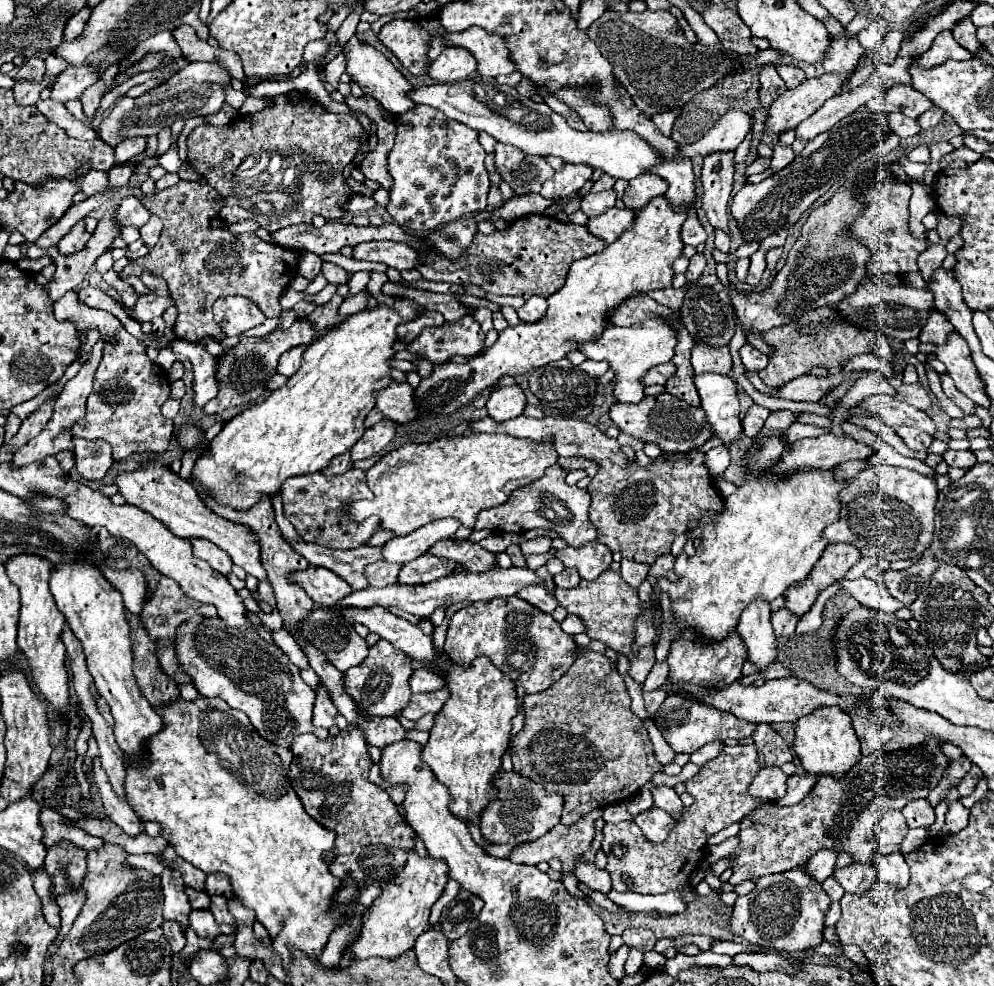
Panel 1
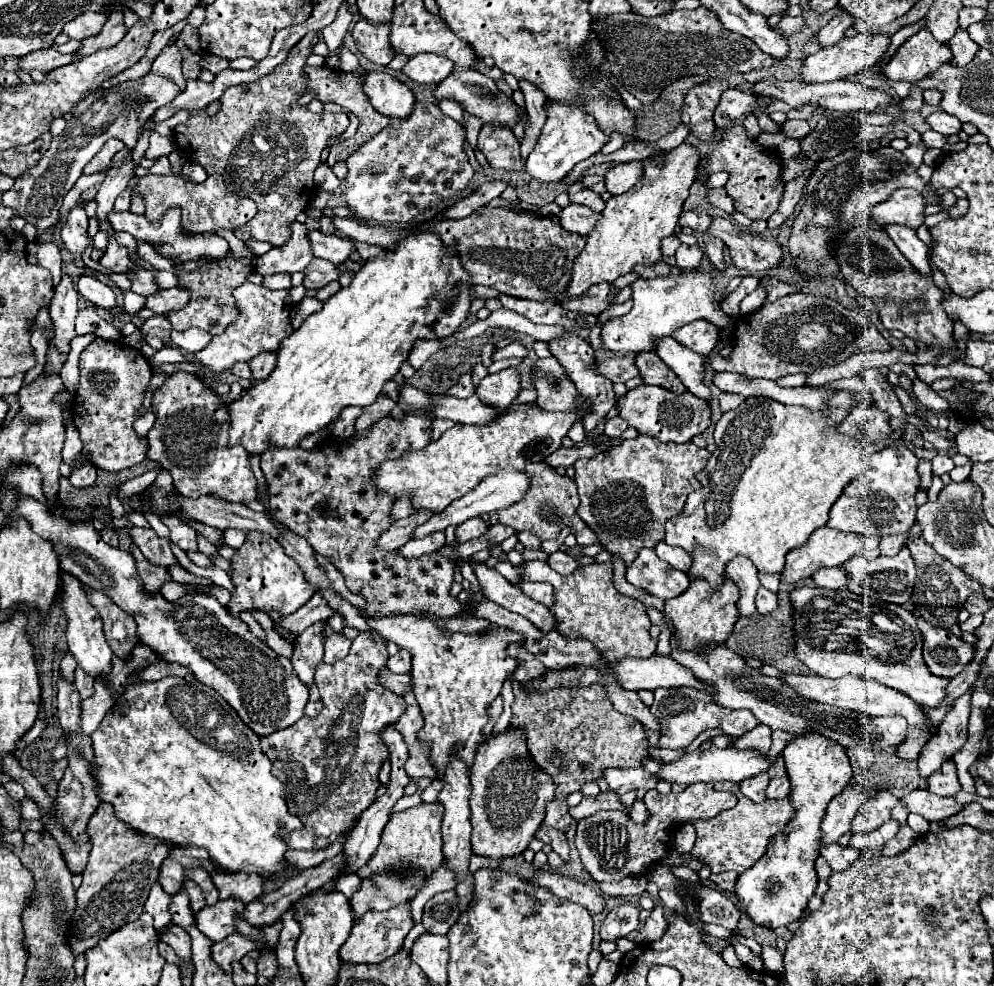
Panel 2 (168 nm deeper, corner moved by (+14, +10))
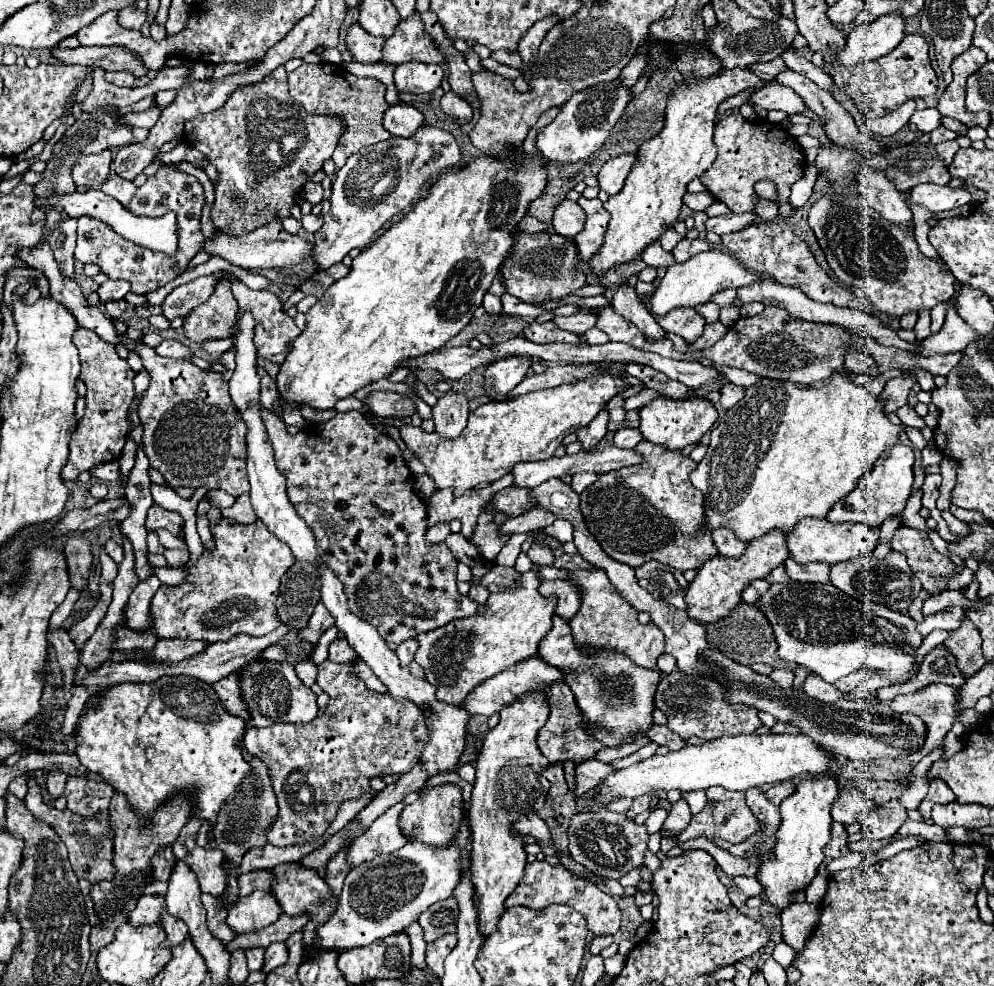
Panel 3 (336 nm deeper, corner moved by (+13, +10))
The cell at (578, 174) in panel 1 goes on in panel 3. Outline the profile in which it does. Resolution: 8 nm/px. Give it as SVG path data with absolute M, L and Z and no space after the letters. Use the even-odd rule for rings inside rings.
M621 78L613 82L595 84L583 92L573 94L567 102L561 104L559 114L553 122L539 130L537 150L545 156L547 162L577 162L591 156L605 142L609 130L615 126L625 106L631 102L631 86L621 86Z

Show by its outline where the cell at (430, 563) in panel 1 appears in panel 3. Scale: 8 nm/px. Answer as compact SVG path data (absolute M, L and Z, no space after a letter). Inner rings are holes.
M535 508L535 510L529 510L529 512L513 518L513 520L507 520L503 524L501 532L507 532L507 534L531 532L531 530L539 530L539 528L549 526L553 520L555 520L553 512L547 512L545 508Z

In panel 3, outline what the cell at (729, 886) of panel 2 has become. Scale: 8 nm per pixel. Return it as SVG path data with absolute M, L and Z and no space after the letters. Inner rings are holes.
M733 878L733 880L739 886L739 890L743 894L747 894L747 896L759 896L759 894L763 894L763 886L755 878Z

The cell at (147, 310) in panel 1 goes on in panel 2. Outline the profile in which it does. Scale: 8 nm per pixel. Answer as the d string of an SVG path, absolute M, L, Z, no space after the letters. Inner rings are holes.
M168 288L168 290L158 290L150 296L146 296L146 306L156 314L168 314L170 310L182 308L188 302L188 298L190 298L188 290Z

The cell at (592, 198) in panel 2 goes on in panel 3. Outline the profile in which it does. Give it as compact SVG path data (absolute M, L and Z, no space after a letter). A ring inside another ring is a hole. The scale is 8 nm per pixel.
M581 196L579 206L585 210L587 222L585 222L585 228L573 238L573 244L577 248L579 260L589 262L591 256L595 256L595 252L599 252L603 244L603 236L609 224L609 212L603 208L603 202L599 198L587 200Z

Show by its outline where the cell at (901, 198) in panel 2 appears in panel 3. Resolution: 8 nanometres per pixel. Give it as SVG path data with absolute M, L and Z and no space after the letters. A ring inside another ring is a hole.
M919 184L911 188L911 198L909 202L913 204L923 204L929 212L937 214L943 210L959 208L963 204L971 202L971 194L965 188L951 188L951 186L935 186L935 184Z

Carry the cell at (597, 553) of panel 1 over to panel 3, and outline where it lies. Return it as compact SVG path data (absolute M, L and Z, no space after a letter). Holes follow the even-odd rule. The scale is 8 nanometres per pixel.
M555 520L553 524L549 524L547 528L545 528L545 532L549 534L549 536L553 536L553 538L557 538L559 542L569 542L569 540L573 540L573 526L567 522L567 520Z

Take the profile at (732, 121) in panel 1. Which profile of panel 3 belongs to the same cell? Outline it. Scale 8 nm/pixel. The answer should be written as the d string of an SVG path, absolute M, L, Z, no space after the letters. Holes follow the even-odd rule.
M769 80L763 88L759 88L751 98L749 104L757 104L765 110L783 110L787 114L803 114L809 110L801 96L795 94L791 88L779 84L777 80Z

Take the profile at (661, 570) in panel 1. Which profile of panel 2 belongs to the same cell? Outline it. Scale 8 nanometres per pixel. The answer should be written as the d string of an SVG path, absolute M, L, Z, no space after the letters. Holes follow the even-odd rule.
M642 552L632 566L628 566L628 582L634 584L636 588L642 588L662 600L674 598L678 594L682 594L688 584L690 578L684 576L682 572L678 572L676 568L662 562L660 558L656 558L650 552Z

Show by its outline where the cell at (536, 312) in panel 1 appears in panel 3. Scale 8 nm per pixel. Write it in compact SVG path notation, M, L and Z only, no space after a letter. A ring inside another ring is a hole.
M573 314L573 316L555 316L553 322L561 328L561 330L569 330L575 334L585 334L589 328L595 326L597 322L597 314Z

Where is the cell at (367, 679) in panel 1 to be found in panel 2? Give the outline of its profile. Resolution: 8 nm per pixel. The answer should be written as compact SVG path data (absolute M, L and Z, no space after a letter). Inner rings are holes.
M360 632L358 638L352 642L350 654L334 664L318 664L316 668L316 686L320 690L320 696L324 702L322 712L316 718L300 718L296 724L292 724L286 730L278 730L270 736L260 738L262 752L268 754L272 762L274 776L284 784L286 788L286 802L288 810L300 818L304 824L302 832L292 832L286 836L286 844L296 850L322 850L338 836L344 836L356 822L356 818L374 802L376 790L380 786L378 772L382 768L382 762L388 758L386 746L380 742L378 732L394 724L400 714L406 710L406 702L402 696L396 696L386 686L378 682L378 672L386 672L386 658L388 648L386 640L370 636L370 632Z

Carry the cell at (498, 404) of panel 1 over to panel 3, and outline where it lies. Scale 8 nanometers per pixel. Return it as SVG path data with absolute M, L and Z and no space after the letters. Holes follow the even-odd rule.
M507 356L495 360L485 370L485 390L493 400L505 400L507 392L513 390L527 374L531 356Z

